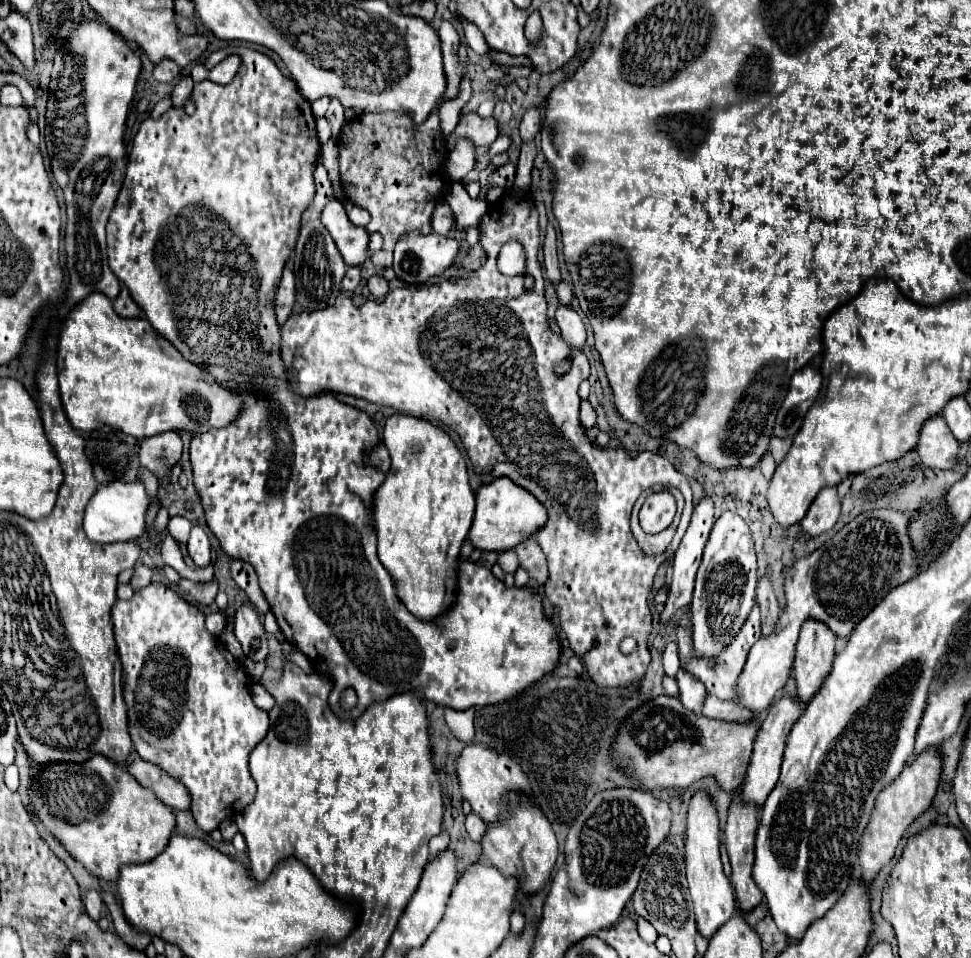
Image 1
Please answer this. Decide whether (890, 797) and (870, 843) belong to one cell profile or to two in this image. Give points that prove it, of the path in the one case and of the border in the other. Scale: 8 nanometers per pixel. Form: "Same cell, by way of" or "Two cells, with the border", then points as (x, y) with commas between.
Same cell, by way of (876, 822)

